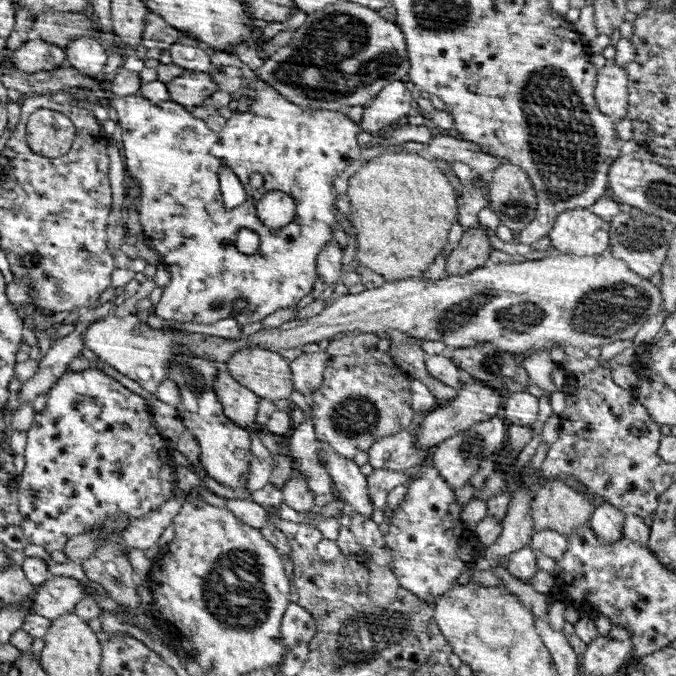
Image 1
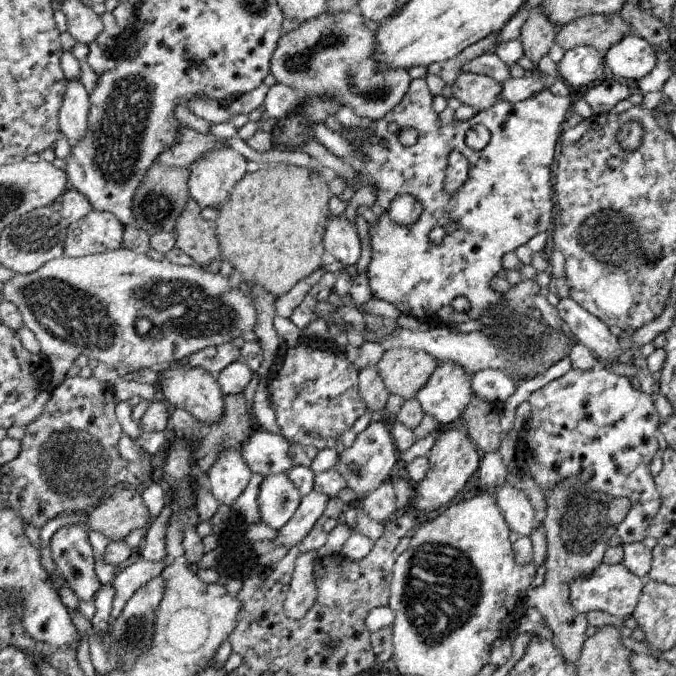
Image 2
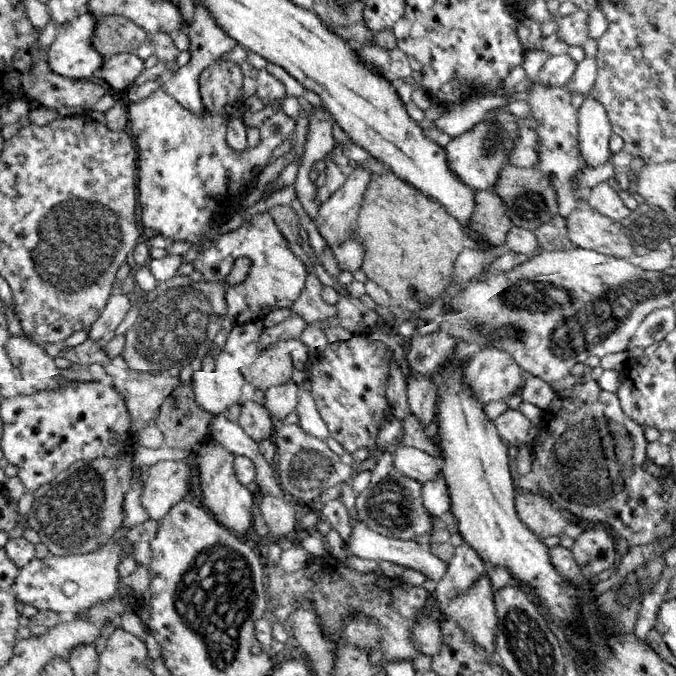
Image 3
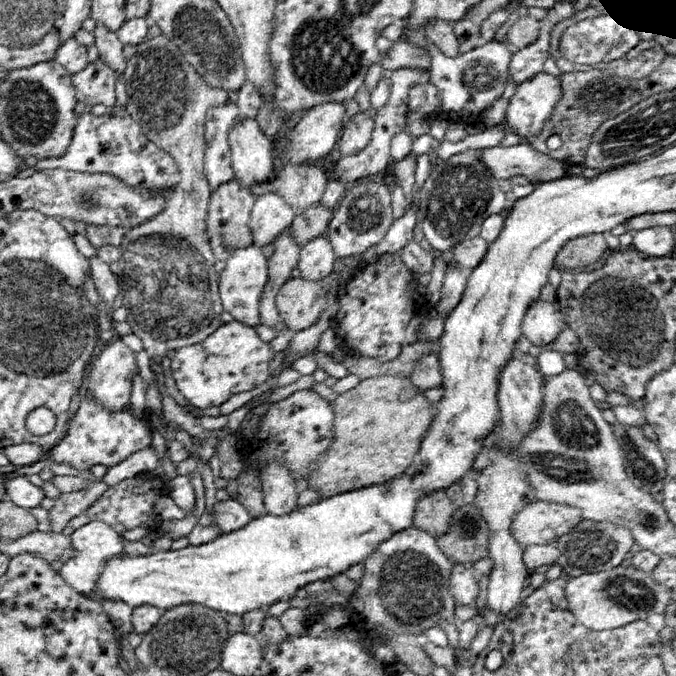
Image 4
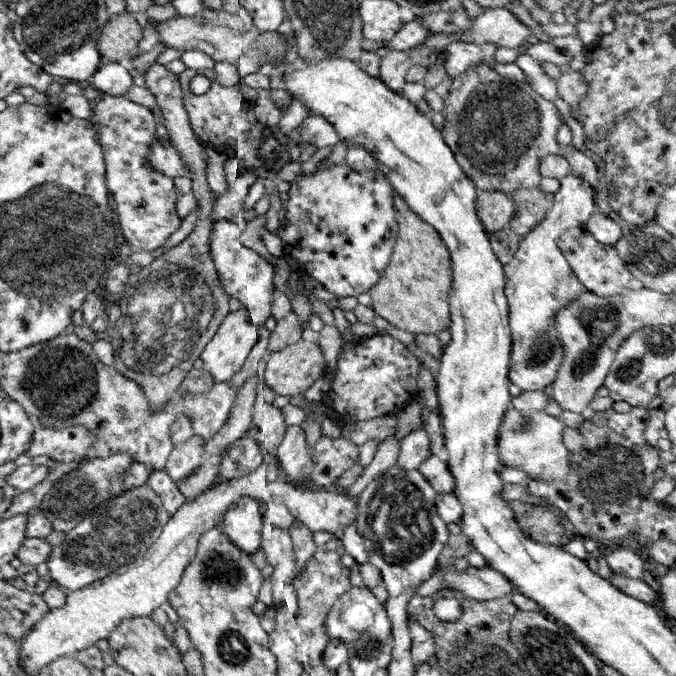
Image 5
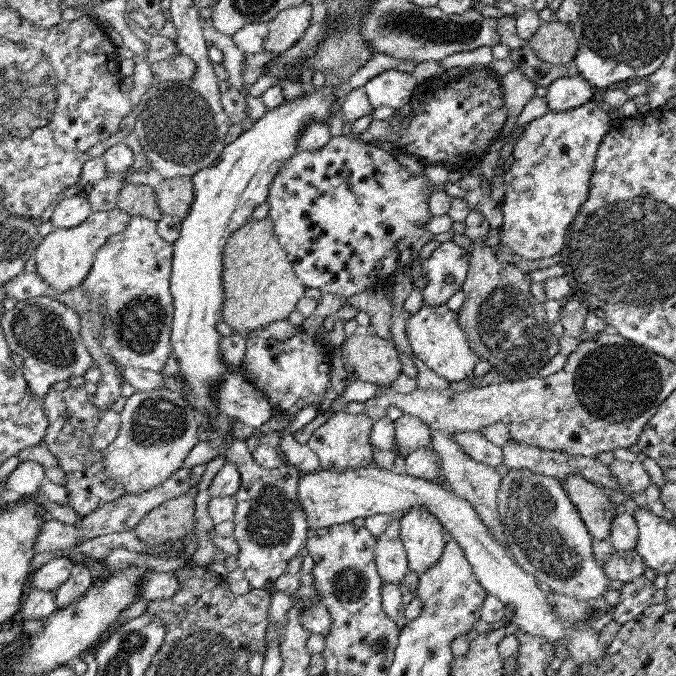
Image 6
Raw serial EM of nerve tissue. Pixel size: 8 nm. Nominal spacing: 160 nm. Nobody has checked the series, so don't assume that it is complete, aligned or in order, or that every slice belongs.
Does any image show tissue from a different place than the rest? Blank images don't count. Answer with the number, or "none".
none

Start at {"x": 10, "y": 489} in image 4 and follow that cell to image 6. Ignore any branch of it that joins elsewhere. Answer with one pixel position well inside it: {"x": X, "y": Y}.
{"x": 571, "y": 92}

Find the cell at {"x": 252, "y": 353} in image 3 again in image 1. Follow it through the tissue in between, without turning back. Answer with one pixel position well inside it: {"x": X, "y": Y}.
{"x": 239, "y": 406}

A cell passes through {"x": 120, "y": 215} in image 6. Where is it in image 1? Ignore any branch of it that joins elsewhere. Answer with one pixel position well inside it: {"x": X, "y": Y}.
{"x": 580, "y": 233}

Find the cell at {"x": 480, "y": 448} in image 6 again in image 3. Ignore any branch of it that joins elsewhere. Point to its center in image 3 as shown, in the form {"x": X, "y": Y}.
{"x": 167, "y": 482}

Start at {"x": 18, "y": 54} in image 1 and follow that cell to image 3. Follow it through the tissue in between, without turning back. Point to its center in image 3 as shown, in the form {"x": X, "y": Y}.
{"x": 71, "y": 54}

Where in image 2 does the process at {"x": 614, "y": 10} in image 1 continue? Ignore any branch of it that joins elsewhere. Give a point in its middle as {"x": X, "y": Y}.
{"x": 84, "y": 25}

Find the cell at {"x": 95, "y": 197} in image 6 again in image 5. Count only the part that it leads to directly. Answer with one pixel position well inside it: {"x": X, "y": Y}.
{"x": 539, "y": 281}

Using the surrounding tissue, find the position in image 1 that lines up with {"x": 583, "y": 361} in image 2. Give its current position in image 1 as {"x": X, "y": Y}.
{"x": 92, "y": 361}

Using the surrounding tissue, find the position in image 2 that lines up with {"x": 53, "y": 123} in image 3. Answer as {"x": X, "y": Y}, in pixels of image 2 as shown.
{"x": 647, "y": 120}

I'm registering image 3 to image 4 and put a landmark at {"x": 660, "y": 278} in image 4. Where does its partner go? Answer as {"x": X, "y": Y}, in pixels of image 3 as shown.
{"x": 614, "y": 517}

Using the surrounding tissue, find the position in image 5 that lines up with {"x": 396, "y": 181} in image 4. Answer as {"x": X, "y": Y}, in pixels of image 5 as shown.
{"x": 330, "y": 510}

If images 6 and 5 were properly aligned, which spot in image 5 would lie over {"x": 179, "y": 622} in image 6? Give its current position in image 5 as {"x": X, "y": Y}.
{"x": 499, "y": 624}

